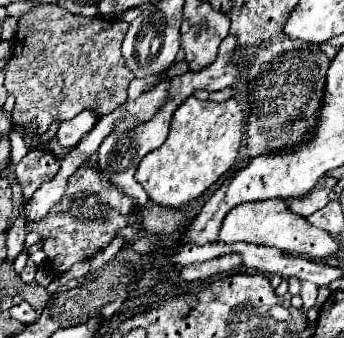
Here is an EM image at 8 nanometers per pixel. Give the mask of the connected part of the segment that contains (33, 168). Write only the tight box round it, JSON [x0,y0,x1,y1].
[16,150,60,196]

